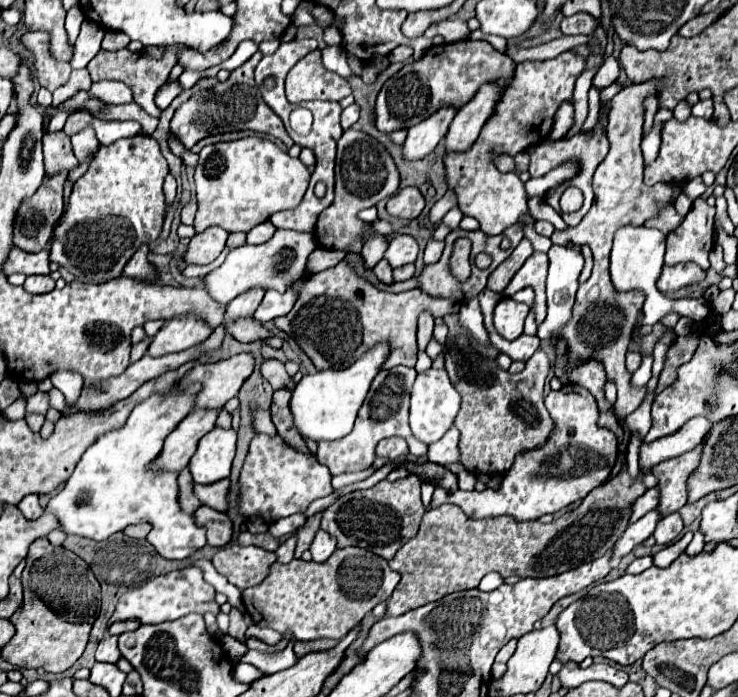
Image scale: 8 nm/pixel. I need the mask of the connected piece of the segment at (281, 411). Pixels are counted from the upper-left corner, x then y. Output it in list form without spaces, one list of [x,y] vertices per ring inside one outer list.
[[[280,387],[274,391],[274,401],[272,401],[272,421],[278,429],[278,435],[290,443],[294,449],[310,455],[310,449],[306,447],[304,439],[298,435],[298,431],[294,431],[292,427],[292,419],[290,419],[290,407],[288,407],[288,401],[290,401],[290,389],[288,387]]]

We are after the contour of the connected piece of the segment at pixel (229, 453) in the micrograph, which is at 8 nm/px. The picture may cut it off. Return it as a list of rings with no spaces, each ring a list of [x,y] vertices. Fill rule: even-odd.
[[[214,427],[196,447],[188,467],[196,483],[214,483],[230,475],[232,459],[236,455],[236,431]]]

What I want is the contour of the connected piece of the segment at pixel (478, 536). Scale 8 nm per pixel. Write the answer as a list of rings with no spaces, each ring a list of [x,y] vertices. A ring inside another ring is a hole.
[[[624,467],[620,475],[610,479],[606,485],[600,485],[594,491],[590,491],[574,511],[568,511],[560,519],[554,519],[550,523],[541,523],[539,520],[520,522],[510,517],[486,521],[470,519],[458,505],[442,505],[438,509],[428,509],[420,523],[418,535],[412,537],[406,545],[402,545],[394,559],[390,559],[390,567],[398,571],[402,579],[386,603],[386,615],[396,617],[430,601],[438,601],[448,593],[478,587],[480,579],[490,571],[498,571],[504,577],[514,573],[520,577],[550,577],[602,557],[606,551],[612,549],[618,535],[622,535],[622,531],[626,529],[632,501],[646,491],[646,487],[640,481],[640,477],[632,479]]]

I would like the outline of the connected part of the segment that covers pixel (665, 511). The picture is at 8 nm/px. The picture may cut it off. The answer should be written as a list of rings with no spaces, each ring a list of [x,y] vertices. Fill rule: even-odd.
[[[700,445],[676,459],[668,459],[664,463],[658,463],[652,473],[658,479],[658,489],[660,489],[660,503],[658,511],[660,515],[670,515],[678,511],[682,505],[686,505],[688,491],[686,491],[686,479],[688,475],[698,467],[700,461]]]

